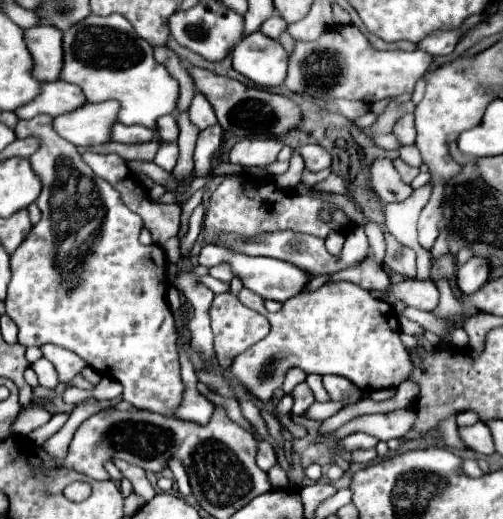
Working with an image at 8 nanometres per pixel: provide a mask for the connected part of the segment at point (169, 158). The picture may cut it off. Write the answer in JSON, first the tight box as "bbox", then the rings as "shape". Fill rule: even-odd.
{"bbox":[154,135,178,167],"shape":[[[156,135],[156,141],[160,141],[162,145],[160,145],[160,149],[158,149],[156,157],[154,157],[154,163],[158,167],[174,167],[176,159],[178,159],[178,145],[168,145],[158,135]]]}

